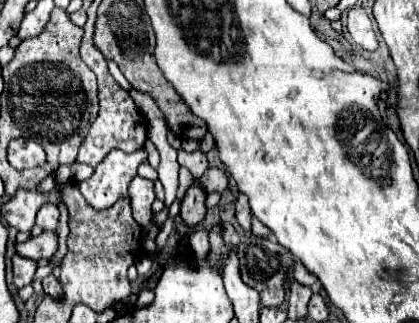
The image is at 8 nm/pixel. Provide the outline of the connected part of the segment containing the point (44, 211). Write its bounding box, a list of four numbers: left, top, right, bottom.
[36,204,60,230]

